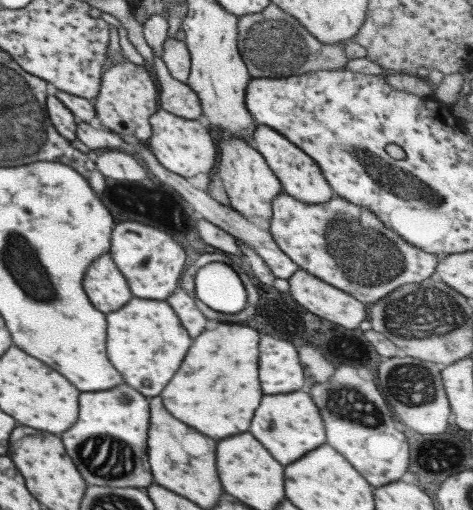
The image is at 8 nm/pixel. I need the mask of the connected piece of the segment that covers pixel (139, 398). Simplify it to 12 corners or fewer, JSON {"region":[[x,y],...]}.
{"region":[[79,393],[59,437],[85,483],[147,487],[145,397]]}

